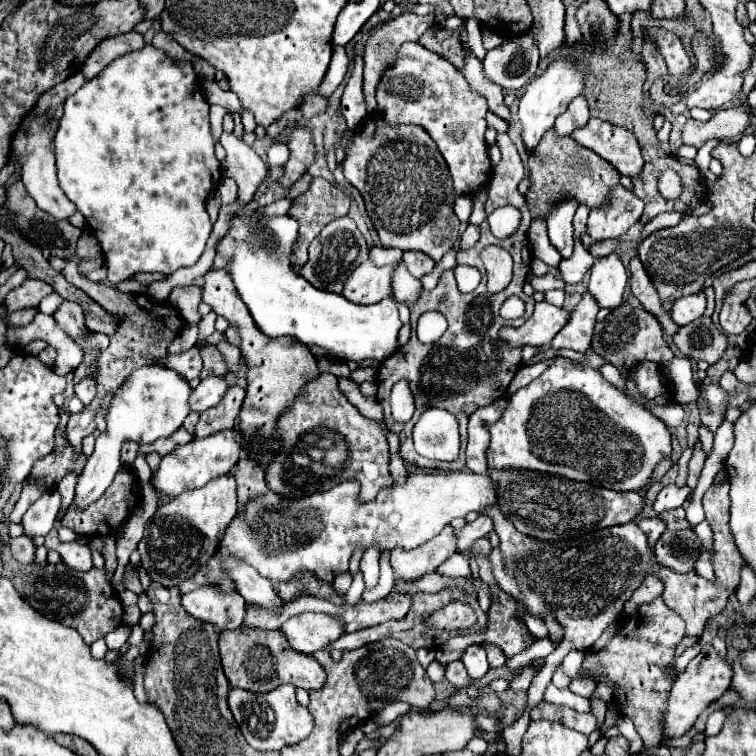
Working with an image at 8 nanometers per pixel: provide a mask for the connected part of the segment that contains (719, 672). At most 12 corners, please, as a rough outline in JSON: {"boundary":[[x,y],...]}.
{"boundary":[[712,646],[668,698],[664,736],[686,734],[728,690],[732,668]]}

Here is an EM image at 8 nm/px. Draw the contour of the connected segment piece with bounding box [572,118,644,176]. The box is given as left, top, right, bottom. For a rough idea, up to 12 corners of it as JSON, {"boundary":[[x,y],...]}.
{"boundary":[[590,118],[572,138],[610,162],[620,174],[644,166],[634,134]]}

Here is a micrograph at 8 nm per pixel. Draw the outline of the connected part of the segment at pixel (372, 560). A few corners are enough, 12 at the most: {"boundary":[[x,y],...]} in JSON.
{"boundary":[[377,547],[366,550],[360,560],[360,572],[366,588],[379,580],[381,552]]}

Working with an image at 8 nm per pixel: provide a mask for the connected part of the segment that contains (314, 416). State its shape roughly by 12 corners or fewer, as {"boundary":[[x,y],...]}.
{"boundary":[[320,374],[276,428],[268,488],[392,484],[388,442]]}

